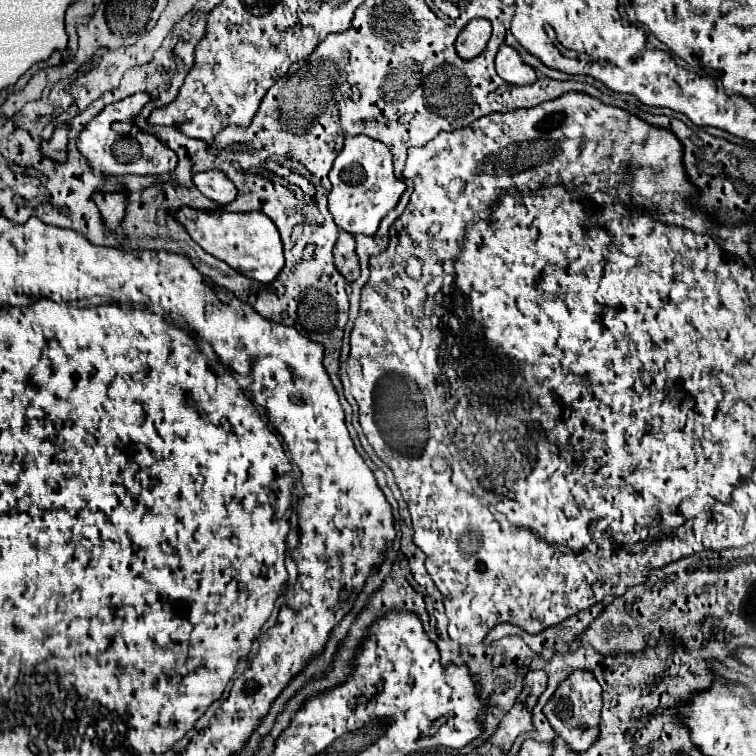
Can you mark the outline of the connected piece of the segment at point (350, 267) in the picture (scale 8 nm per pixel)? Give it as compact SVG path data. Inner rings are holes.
M340 231L338 241L334 245L334 261L336 261L336 269L350 283L360 277L360 265L358 265L358 257L356 257L354 249L356 249L354 235L350 235L346 231Z

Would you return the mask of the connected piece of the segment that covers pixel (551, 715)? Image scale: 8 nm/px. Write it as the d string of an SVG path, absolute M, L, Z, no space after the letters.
M576 669L568 673L568 677L558 685L550 701L544 705L544 715L548 717L550 725L556 729L560 737L566 739L572 751L582 753L598 737L600 727L600 711L602 711L602 687L594 679L594 675L586 669Z

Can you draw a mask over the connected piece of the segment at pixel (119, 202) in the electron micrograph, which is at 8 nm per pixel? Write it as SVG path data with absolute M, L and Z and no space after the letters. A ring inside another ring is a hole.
M96 191L92 195L96 207L100 209L102 213L102 219L106 221L106 227L108 229L116 229L122 219L124 219L124 213L126 213L126 203L128 203L128 197L124 191L120 193L102 193L102 191Z

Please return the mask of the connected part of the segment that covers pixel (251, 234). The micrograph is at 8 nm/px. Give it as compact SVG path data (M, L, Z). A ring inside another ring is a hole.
M182 207L176 213L176 221L188 231L188 235L210 255L228 263L232 269L248 279L270 283L284 267L282 241L276 225L262 211L228 213L228 211L198 211Z

